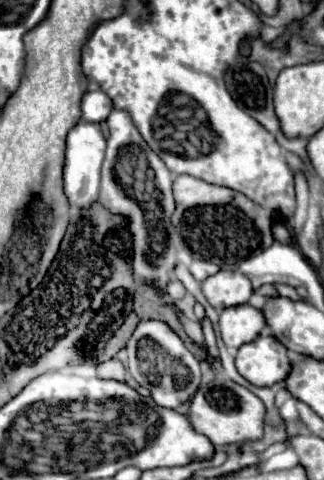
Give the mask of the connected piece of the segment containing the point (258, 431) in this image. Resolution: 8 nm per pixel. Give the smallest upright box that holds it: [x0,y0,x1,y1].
[186,379,264,445]

